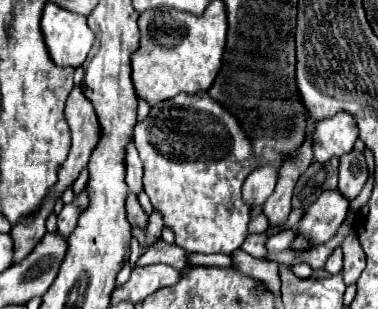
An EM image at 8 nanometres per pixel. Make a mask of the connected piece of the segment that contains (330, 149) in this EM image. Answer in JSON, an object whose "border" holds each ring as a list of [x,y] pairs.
{"border":[[[338,112],[332,118],[324,118],[316,122],[316,130],[312,134],[314,158],[318,162],[326,162],[332,156],[348,154],[354,148],[358,138],[356,120],[348,112]]]}

